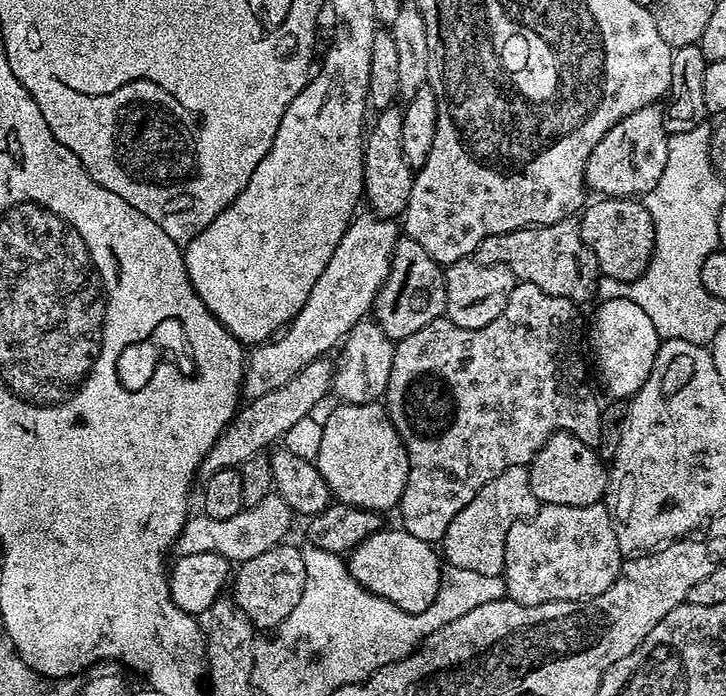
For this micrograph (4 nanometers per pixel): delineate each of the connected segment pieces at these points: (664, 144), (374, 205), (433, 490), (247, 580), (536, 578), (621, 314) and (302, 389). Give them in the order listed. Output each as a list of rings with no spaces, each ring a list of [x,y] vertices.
[[[654,103],[620,119],[594,146],[587,169],[585,185],[604,198],[625,199],[645,196],[658,184],[669,154],[668,133],[665,130],[665,109]]]
[[[393,106],[382,110],[381,112],[376,112],[374,118],[376,121],[371,121],[370,127],[367,129],[366,135],[364,137],[364,195],[363,199],[366,201],[367,207],[371,211],[375,212],[378,216],[384,216],[387,220],[396,220],[397,218],[403,217],[406,206],[410,202],[410,190],[412,189],[412,178],[414,175],[414,169],[409,166],[406,162],[406,154],[402,154],[402,118],[404,117],[403,111],[399,107]]]
[[[523,282],[517,283],[515,290],[510,294],[510,302],[506,306],[506,310],[502,314],[498,314],[498,318],[494,318],[494,322],[490,322],[481,328],[459,328],[452,320],[441,318],[430,322],[430,326],[422,326],[422,330],[418,330],[418,334],[410,334],[410,338],[399,341],[396,344],[396,353],[394,354],[394,362],[390,370],[390,382],[388,389],[384,391],[382,403],[388,413],[390,422],[398,430],[401,442],[404,443],[404,449],[408,455],[408,481],[404,487],[404,493],[398,505],[398,513],[400,512],[400,520],[403,531],[414,534],[414,538],[422,538],[422,542],[435,545],[437,542],[443,541],[446,534],[446,526],[450,526],[450,522],[454,522],[456,515],[462,511],[470,502],[470,498],[474,498],[474,494],[478,494],[478,490],[482,490],[482,486],[486,486],[486,482],[490,482],[494,478],[498,478],[498,474],[502,474],[506,470],[510,470],[514,466],[527,466],[532,463],[532,459],[538,454],[538,450],[545,444],[556,431],[569,432],[574,434],[582,442],[591,444],[593,446],[599,445],[600,440],[600,404],[596,401],[596,396],[592,393],[592,388],[588,385],[588,368],[590,372],[590,364],[584,361],[584,352],[580,349],[580,312],[581,309],[573,302],[566,298],[558,298],[554,294],[546,294],[546,290],[538,290],[538,286],[533,284],[526,284]]]
[[[290,542],[272,547],[257,558],[243,561],[239,572],[233,577],[232,598],[237,608],[252,621],[257,628],[274,630],[298,606],[306,588],[306,567],[301,549]]]
[[[605,503],[584,507],[541,505],[535,515],[519,520],[506,536],[502,577],[507,597],[520,605],[544,605],[550,601],[587,600],[604,593],[620,575],[624,555],[614,534],[612,516]]]
[[[628,298],[599,301],[592,316],[592,352],[596,355],[594,368],[600,371],[604,388],[616,400],[627,401],[646,382],[654,366],[662,339],[642,306]]]
[[[321,358],[310,362],[310,366],[306,366],[286,386],[280,386],[270,394],[262,394],[262,398],[248,400],[239,409],[228,429],[216,439],[214,446],[206,454],[202,465],[203,471],[211,474],[223,468],[239,468],[250,458],[261,455],[277,442],[283,441],[291,427],[302,418],[313,415],[316,412],[316,403],[324,395],[332,392],[334,364],[330,361],[331,359]]]

